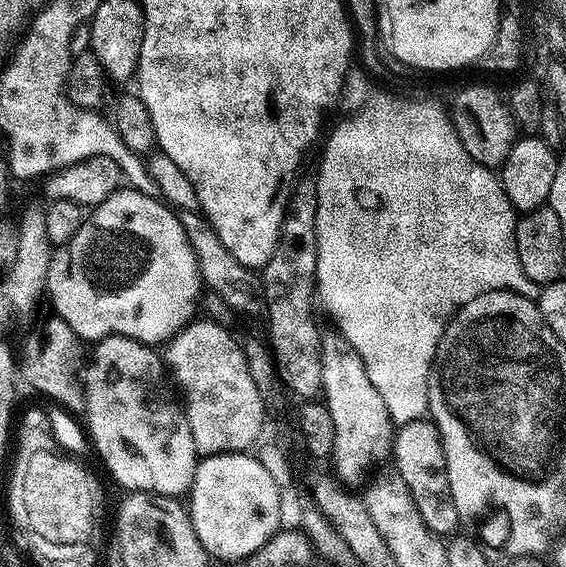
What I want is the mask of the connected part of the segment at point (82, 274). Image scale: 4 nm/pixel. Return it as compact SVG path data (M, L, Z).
M122 186L114 194L110 194L110 198L106 198L102 203L95 205L83 217L83 224L80 229L70 238L67 244L63 245L53 255L50 266L47 268L46 296L47 299L52 299L52 308L56 311L53 313L59 319L65 320L70 326L70 330L74 330L74 334L80 336L81 341L99 342L107 336L125 336L149 346L160 346L171 340L173 336L178 335L186 325L192 323L197 315L198 305L202 300L202 281L195 250L191 248L190 242L187 241L186 230L183 229L179 215L163 199L157 198L155 195L140 193L136 188Z

